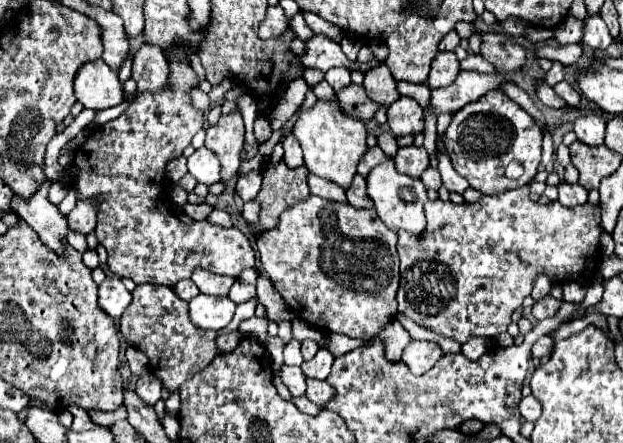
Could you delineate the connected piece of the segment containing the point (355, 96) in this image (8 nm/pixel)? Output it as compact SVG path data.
M350 84L348 88L340 90L338 94L338 102L342 106L342 110L352 116L352 118L358 118L358 120L370 120L376 112L378 112L378 104L372 102L364 88L362 86L356 86L356 84Z

